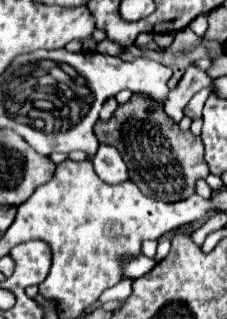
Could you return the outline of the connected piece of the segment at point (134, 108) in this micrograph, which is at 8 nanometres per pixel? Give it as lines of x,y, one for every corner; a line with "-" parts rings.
132,95
132,99
124,105
118,105
118,109
114,111
114,115
108,121
98,121
94,125
94,133
98,137
100,143
108,143
114,145
130,171
130,181
134,181
138,185
138,189
150,197
150,199
158,199
158,201
180,201
186,199
194,193
194,183
200,177
208,177
208,165
204,161
204,147
200,137
192,135
190,131
182,131
160,107
150,111
150,105
154,105
152,101
148,101
148,97
142,95

